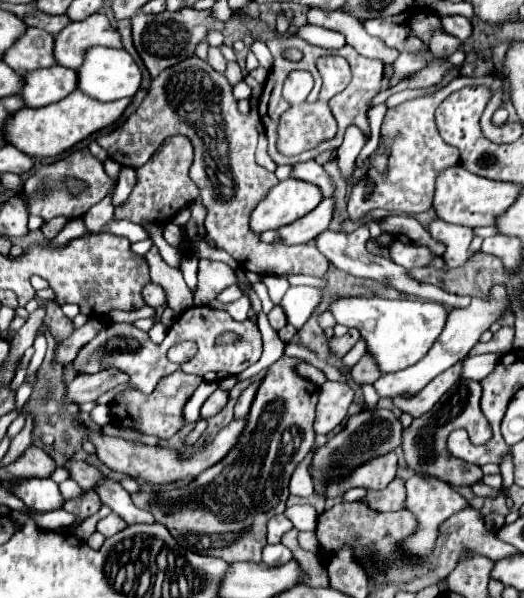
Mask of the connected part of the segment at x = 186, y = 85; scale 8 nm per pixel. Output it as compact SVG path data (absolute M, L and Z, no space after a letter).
M195 55L155 77L141 105L117 129L101 135L97 141L113 161L125 167L141 167L151 159L168 135L187 135L195 147L191 179L201 191L199 197L207 209L205 229L217 247L225 249L239 267L255 273L277 277L297 273L323 277L329 269L329 261L311 243L299 245L297 255L297 247L261 243L259 235L249 229L251 211L259 199L263 199L263 195L279 183L275 173L269 173L255 163L259 123L259 113L239 113L237 99L233 97L233 87L227 77Z

